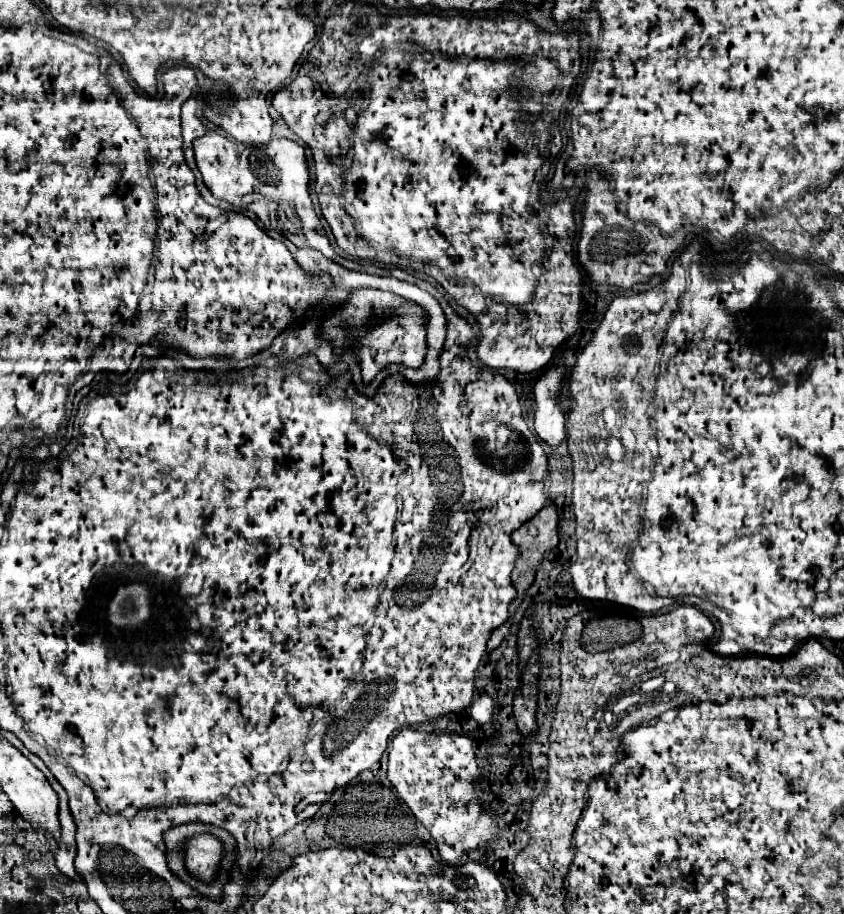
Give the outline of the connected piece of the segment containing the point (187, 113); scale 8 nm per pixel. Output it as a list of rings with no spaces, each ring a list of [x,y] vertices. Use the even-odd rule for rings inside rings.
[[[184,101],[182,103],[182,133],[184,133],[184,149],[186,149],[186,161],[190,163],[192,153],[192,141],[200,135],[204,135],[204,121],[196,115],[196,101]]]

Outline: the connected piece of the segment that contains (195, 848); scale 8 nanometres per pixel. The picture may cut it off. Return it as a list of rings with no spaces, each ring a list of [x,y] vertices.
[[[202,835],[188,843],[188,871],[194,873],[200,881],[210,883],[216,875],[218,863],[222,859],[222,845],[212,835]]]

